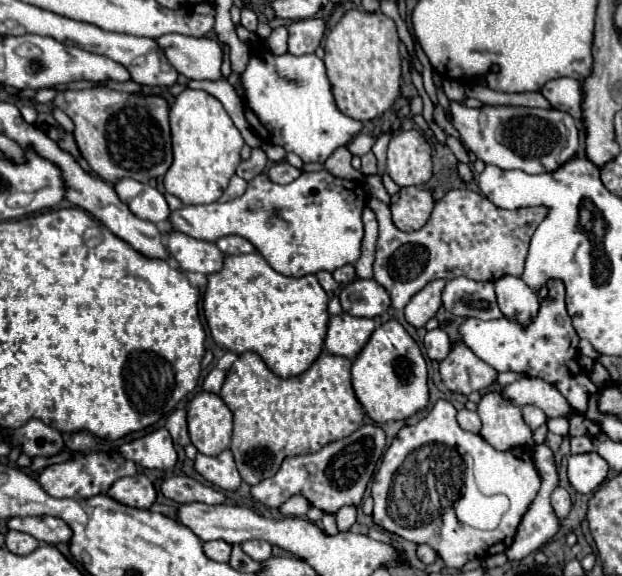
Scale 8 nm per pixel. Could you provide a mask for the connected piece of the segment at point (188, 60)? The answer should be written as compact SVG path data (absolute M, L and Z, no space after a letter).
M179 33L161 35L155 39L165 51L167 61L187 79L221 79L221 45L207 37L187 37Z

